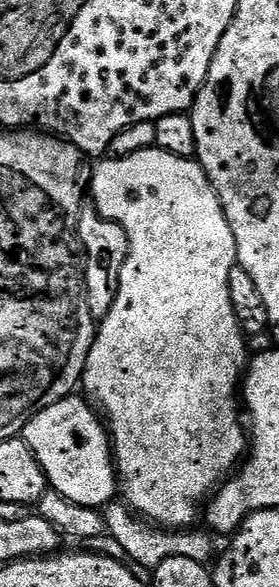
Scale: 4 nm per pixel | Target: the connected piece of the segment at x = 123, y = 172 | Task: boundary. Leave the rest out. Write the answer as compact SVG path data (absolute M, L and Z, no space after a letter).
M152 148L150 150L142 150L137 152L133 156L125 156L124 158L112 158L108 157L107 162L103 162L95 170L95 175L90 175L89 178L89 198L93 201L94 209L98 210L99 215L103 218L107 218L111 222L117 223L121 228L125 228L127 233L127 259L123 262L123 267L119 273L119 291L115 293L115 299L113 300L113 308L109 308L109 312L98 323L95 331L95 339L93 344L89 348L89 356L87 357L87 363L83 369L83 380L81 383L82 389L85 391L86 397L90 399L92 403L101 411L102 417L105 419L105 425L109 431L109 437L111 439L111 449L113 451L113 461L117 467L117 482L121 487L121 498L126 505L130 506L140 518L160 527L160 528L191 528L196 525L198 518L201 518L201 504L208 501L209 495L218 490L224 482L228 481L236 473L237 467L244 461L245 455L249 450L249 434L245 429L244 419L241 417L241 402L237 397L237 391L241 386L241 379L244 377L245 371L249 365L249 342L245 337L243 329L239 326L237 316L233 312L233 300L229 300L229 272L237 264L235 256L235 241L233 240L233 232L229 228L229 220L225 216L225 212L221 208L219 203L219 197L217 192L209 184L209 180L205 176L203 169L199 167L198 161L195 158L182 158L181 156L173 156L169 152L158 148Z

